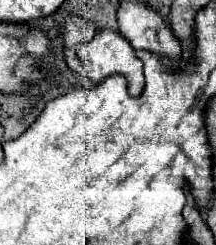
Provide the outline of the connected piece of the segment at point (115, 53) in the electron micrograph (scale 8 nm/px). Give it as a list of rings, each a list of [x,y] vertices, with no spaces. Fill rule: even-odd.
[[[98,29],[96,35],[88,43],[82,43],[82,45],[76,47],[76,53],[78,53],[78,59],[82,61],[82,65],[86,67],[86,77],[92,83],[100,83],[106,77],[110,77],[114,73],[120,73],[128,79],[130,95],[140,95],[142,93],[142,87],[144,87],[142,61],[134,55],[134,49],[130,47],[130,43],[120,33],[116,33],[112,29]]]

